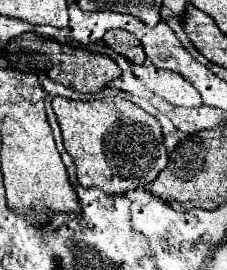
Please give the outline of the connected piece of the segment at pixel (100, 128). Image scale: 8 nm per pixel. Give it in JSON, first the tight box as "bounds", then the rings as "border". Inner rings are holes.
{"bounds":[53,96,167,194],"border":[[[55,96],[53,112],[61,126],[65,150],[77,166],[79,184],[85,188],[101,188],[107,194],[123,194],[153,182],[167,166],[167,150],[159,122],[129,100],[97,98],[81,102]]]}

